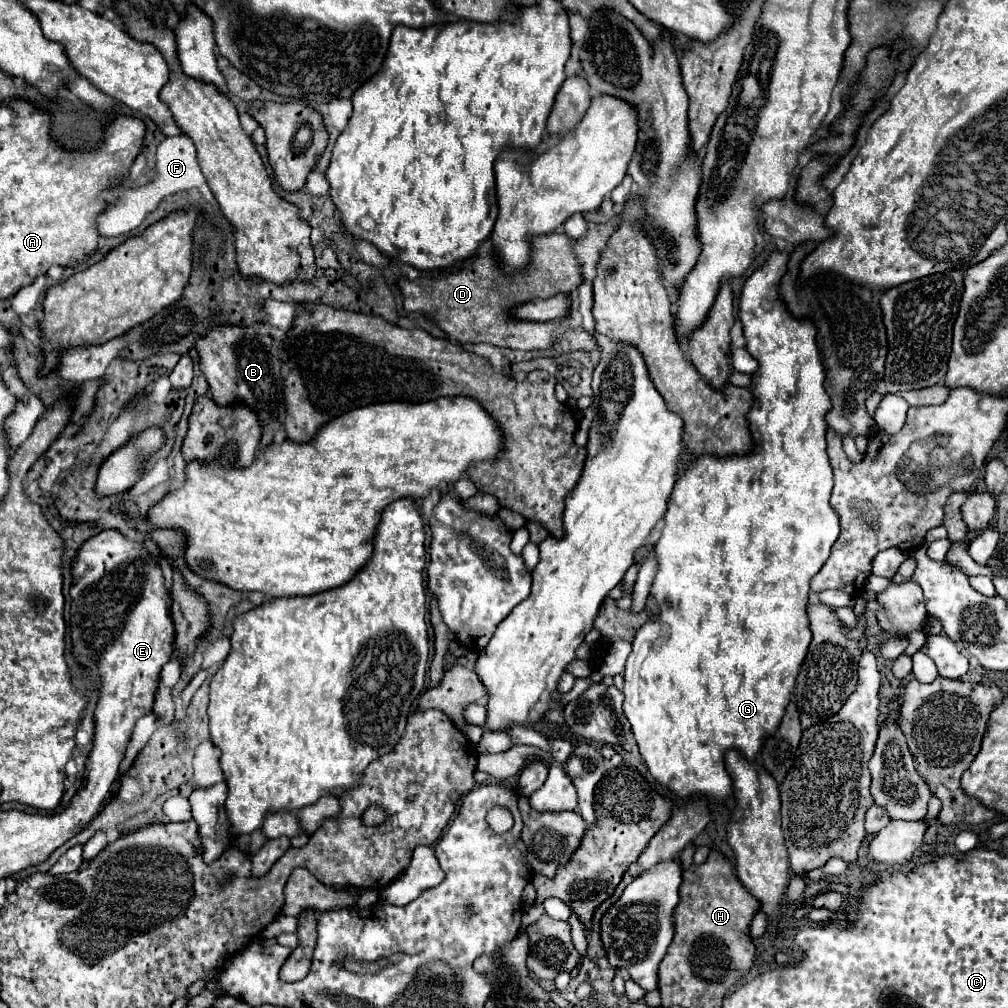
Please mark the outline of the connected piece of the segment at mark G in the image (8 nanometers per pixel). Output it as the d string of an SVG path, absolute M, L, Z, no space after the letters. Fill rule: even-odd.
M775 250L767 258L767 262L755 270L743 284L741 290L741 304L739 304L739 320L743 324L745 334L745 348L747 352L759 362L759 368L753 372L753 396L755 408L747 414L747 422L753 436L753 450L747 456L731 456L731 460L715 460L715 456L703 456L703 460L691 460L687 470L677 478L675 488L669 496L669 508L665 512L665 526L661 530L661 538L653 544L653 552L657 558L657 574L651 584L651 596L659 606L659 614L655 620L647 620L635 634L633 652L625 664L625 702L623 710L633 728L635 740L639 744L641 756L651 772L651 776L673 794L685 798L689 794L705 794L713 798L727 798L731 796L731 778L725 770L723 756L727 750L737 748L745 758L755 758L761 750L763 738L773 734L785 714L789 704L795 678L799 674L799 666L807 654L807 644L811 642L812 633L807 620L807 594L811 578L821 570L825 560L829 558L829 550L833 542L839 538L839 516L829 504L831 488L833 488L833 470L829 464L829 456L825 452L825 432L827 432L827 408L831 408L831 400L827 400L827 392L823 392L823 364L815 344L815 326L809 320L797 320L791 312L783 306L779 298L779 280L787 270L789 252Z

